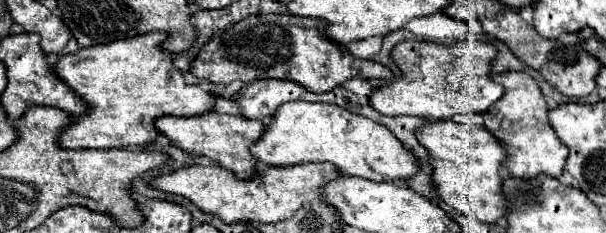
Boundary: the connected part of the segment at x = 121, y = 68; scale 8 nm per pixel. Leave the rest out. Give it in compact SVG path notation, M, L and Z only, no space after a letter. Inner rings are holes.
M151 32L143 38L125 38L119 42L109 42L103 46L81 48L71 56L63 56L53 68L57 76L69 84L75 94L85 98L91 106L87 116L79 122L73 122L67 130L63 130L59 144L63 148L141 148L153 144L161 134L155 128L155 120L161 116L192 117L215 110L215 96L211 92L201 90L197 84L187 84L183 72L173 64L173 58L167 50L163 50L163 42L167 40L164 32Z

